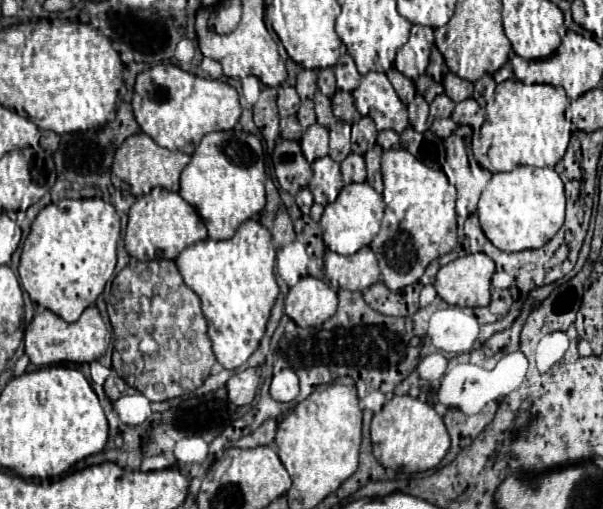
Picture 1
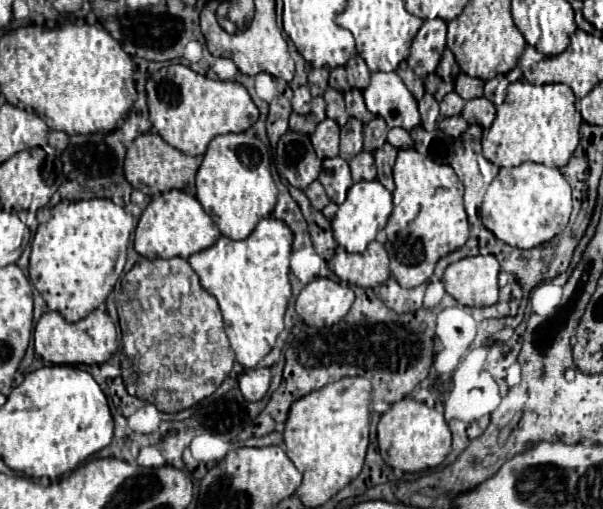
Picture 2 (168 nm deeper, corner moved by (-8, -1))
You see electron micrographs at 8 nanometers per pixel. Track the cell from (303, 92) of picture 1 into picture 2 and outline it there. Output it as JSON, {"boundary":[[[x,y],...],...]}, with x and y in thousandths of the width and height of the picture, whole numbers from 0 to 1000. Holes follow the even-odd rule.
{"boundary":[[[534,132],[534,136],[517,136],[511,143],[511,175],[514,183],[524,191],[524,187],[534,187],[544,171],[544,136]]]}

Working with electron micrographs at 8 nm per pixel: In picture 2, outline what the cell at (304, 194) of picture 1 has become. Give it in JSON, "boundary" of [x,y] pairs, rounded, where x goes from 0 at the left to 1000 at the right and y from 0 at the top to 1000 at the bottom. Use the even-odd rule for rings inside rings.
{"boundary":[[[531,356],[514,360],[514,363],[507,367],[507,375],[504,375],[504,379],[511,383],[511,391],[514,391],[517,407],[521,407],[521,411],[527,411],[527,415],[534,415],[534,411],[547,399],[547,391],[544,391],[544,383],[537,379],[537,367],[534,367],[534,360],[531,360]]]}

